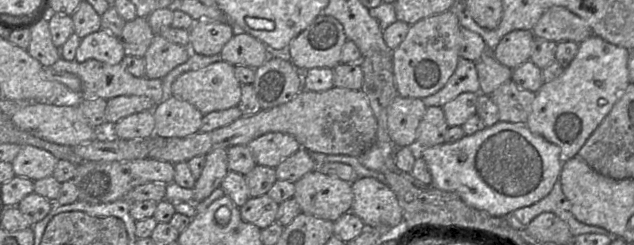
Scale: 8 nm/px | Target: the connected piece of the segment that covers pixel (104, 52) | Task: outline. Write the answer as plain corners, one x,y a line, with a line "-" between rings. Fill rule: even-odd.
101,29
81,39
75,60
77,62
97,60
108,65
116,65
121,63
125,56
118,37

